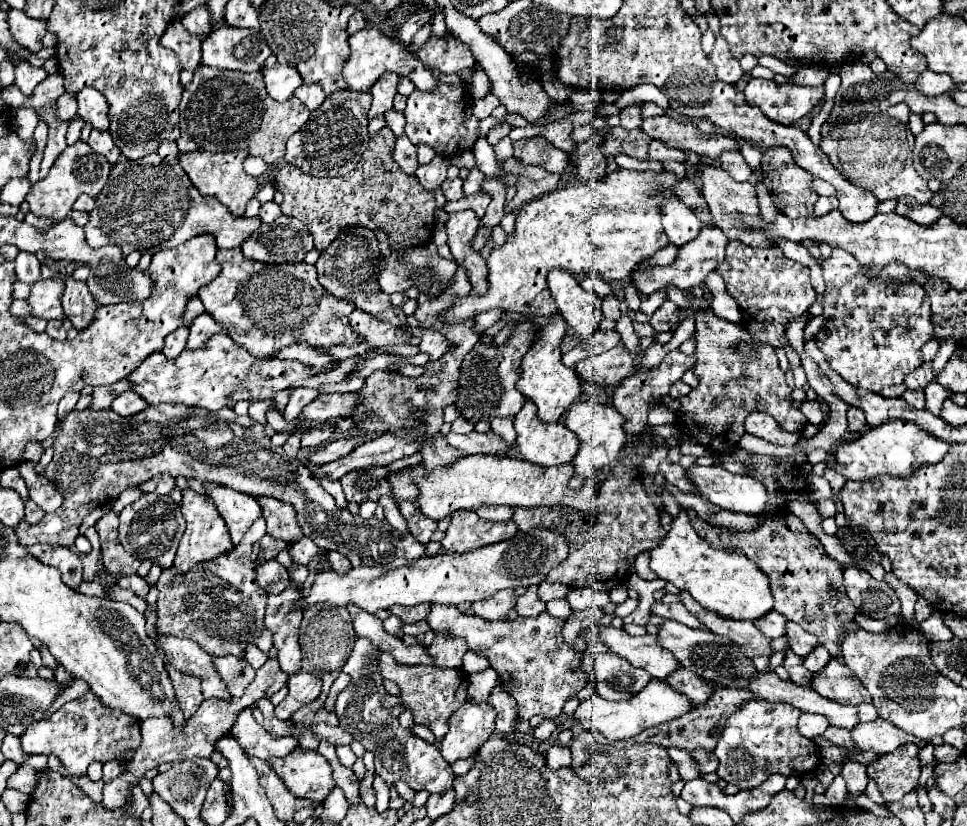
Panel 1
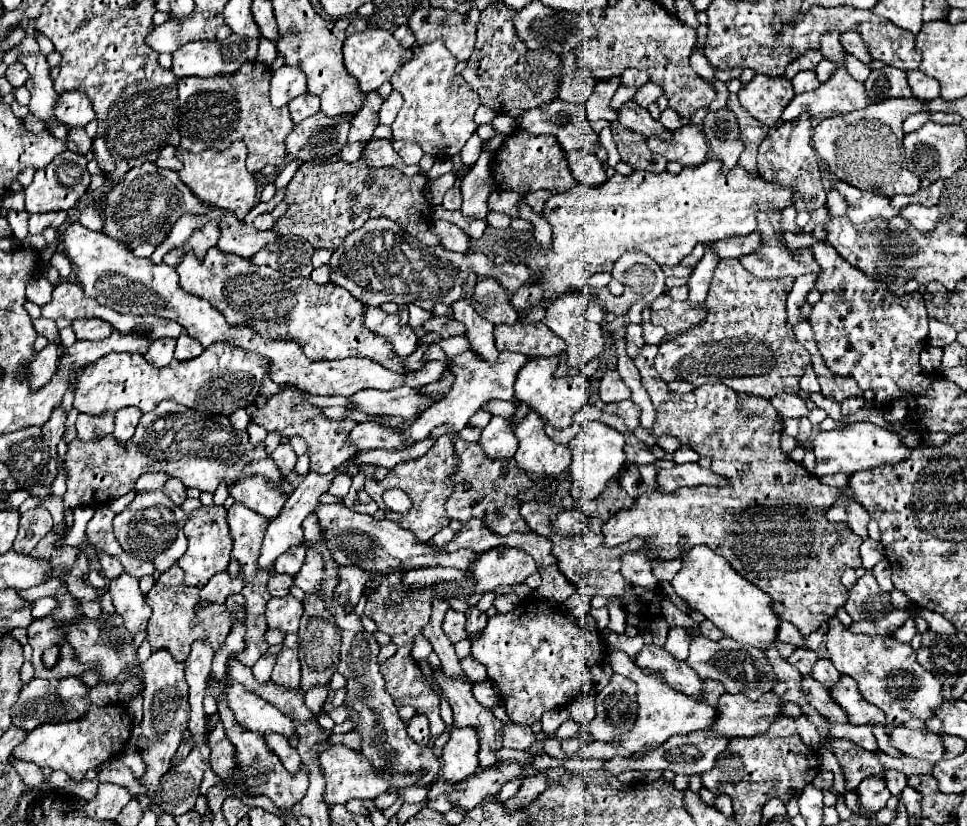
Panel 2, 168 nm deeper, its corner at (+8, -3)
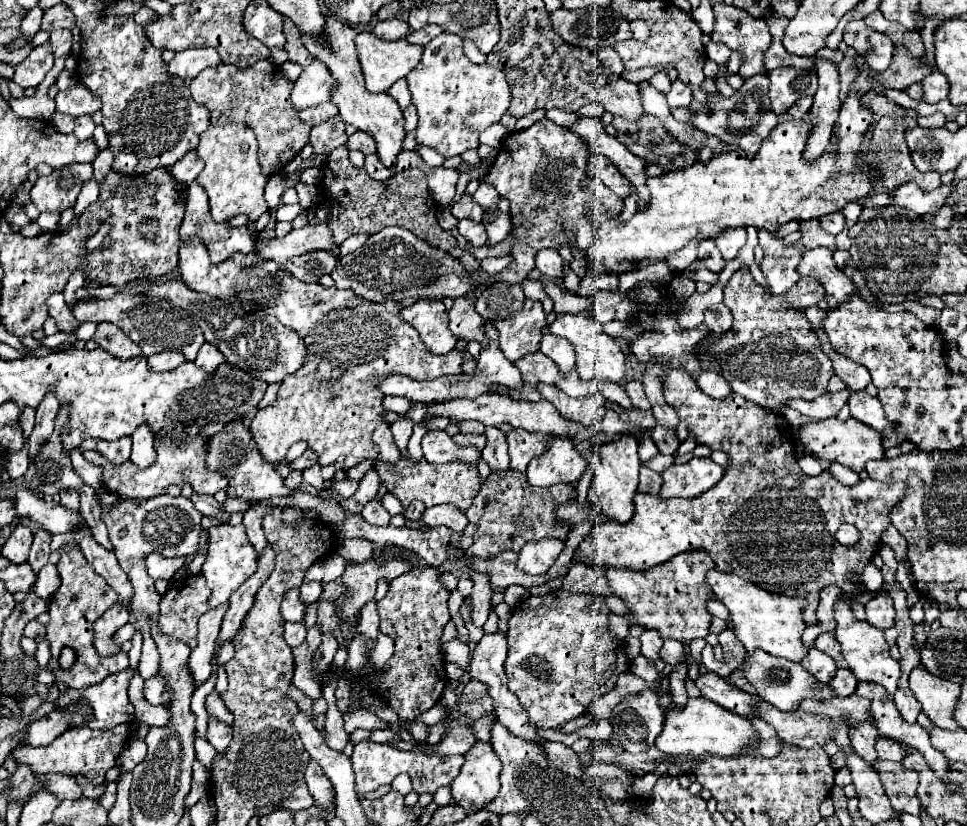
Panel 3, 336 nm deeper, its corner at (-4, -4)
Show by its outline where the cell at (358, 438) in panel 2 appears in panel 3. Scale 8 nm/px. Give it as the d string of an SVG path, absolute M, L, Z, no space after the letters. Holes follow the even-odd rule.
M427 432L421 444L423 444L425 460L431 464L443 464L443 462L479 464L479 460L483 458L479 448L457 446L447 432Z

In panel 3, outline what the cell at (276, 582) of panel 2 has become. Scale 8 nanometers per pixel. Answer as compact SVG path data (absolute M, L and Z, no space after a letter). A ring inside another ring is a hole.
M303 582L299 590L301 590L301 600L305 604L311 604L311 602L319 600L319 596L323 592L323 586L319 582Z

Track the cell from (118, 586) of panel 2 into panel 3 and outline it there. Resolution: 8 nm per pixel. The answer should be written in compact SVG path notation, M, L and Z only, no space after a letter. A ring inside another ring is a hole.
M169 494L149 498L149 500L135 500L135 498L123 498L117 506L113 506L105 516L103 522L107 524L109 538L113 544L113 552L125 570L125 574L131 578L135 596L129 604L129 610L135 618L137 630L143 634L143 652L139 662L139 674L144 681L152 678L159 672L159 650L149 634L149 620L147 614L153 614L159 610L161 596L153 590L153 578L147 574L145 558L151 552L159 552L165 558L175 556L189 556L195 554L199 548L199 532L201 532L201 514L195 510L193 502L189 498L173 498Z

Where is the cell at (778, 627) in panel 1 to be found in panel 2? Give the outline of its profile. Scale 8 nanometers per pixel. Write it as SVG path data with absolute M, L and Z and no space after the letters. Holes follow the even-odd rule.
M781 621L777 627L777 643L791 643L791 645L799 647L803 643L803 637L801 637L801 633L797 633L797 629L791 623Z

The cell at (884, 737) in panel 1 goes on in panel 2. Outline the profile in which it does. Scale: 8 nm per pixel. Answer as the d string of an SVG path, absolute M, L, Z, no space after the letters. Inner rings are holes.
M901 725L893 729L893 733L889 735L889 743L901 753L927 763L937 763L943 755L941 735L931 731L913 731Z

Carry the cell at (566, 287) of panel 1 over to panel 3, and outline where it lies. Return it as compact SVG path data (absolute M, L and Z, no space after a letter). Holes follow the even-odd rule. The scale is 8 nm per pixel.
M559 314L557 320L549 326L551 334L555 336L565 336L573 348L575 348L575 356L577 356L577 372L583 380L607 380L607 382L621 382L621 378L625 376L625 354L621 344L607 336L603 332L603 326L585 314Z

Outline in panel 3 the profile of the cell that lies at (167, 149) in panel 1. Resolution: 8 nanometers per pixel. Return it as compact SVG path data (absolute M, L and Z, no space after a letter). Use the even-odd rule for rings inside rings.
M193 152L193 154L187 154L185 158L181 158L181 162L175 162L169 170L171 170L171 174L173 174L179 182L183 182L183 184L189 186L189 184L201 174L203 162L201 162L201 158L197 158L197 154Z

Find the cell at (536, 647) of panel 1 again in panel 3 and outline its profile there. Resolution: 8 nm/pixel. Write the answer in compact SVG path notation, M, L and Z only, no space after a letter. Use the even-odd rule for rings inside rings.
M558 590L543 595L532 595L513 610L509 620L507 644L509 656L505 660L505 672L509 678L509 690L513 690L521 706L529 712L529 720L539 728L561 730L565 722L579 718L589 712L591 704L611 692L617 684L619 674L629 672L631 660L625 654L625 642L617 640L609 632L607 616L611 610L603 596L595 594L573 594Z

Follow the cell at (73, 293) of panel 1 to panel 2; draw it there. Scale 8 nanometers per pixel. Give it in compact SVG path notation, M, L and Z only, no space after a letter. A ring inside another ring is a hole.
M75 319L71 327L75 329L77 339L89 339L89 341L109 337L111 333L111 325L101 319Z

